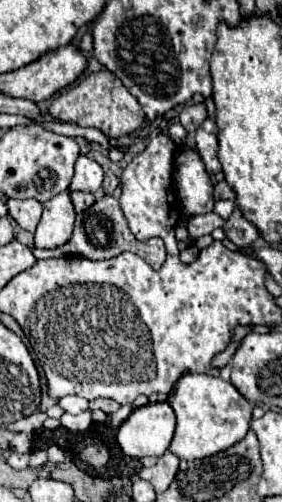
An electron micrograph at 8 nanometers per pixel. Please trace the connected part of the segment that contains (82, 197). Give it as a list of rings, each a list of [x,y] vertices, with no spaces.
[[[76,191],[76,193],[70,193],[70,197],[72,197],[72,203],[76,207],[76,213],[82,213],[84,209],[88,209],[94,203],[94,195],[92,193]]]

